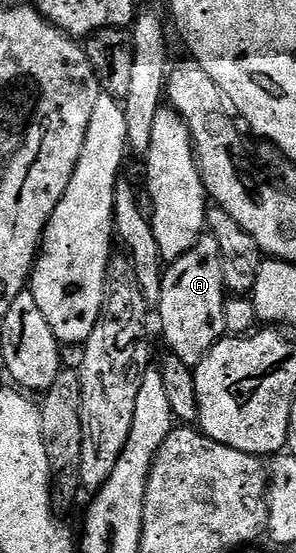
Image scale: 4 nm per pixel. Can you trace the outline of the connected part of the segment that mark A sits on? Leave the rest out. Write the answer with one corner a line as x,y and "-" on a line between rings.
209,233
201,234
195,245
182,257
171,260
167,264
162,289
160,290
160,331
164,334
164,339
168,342
167,350
171,354
178,356
187,367
195,369
206,357
208,350
215,343
225,338
224,329
224,300
226,298
226,288
222,277
222,257
218,249
218,241

